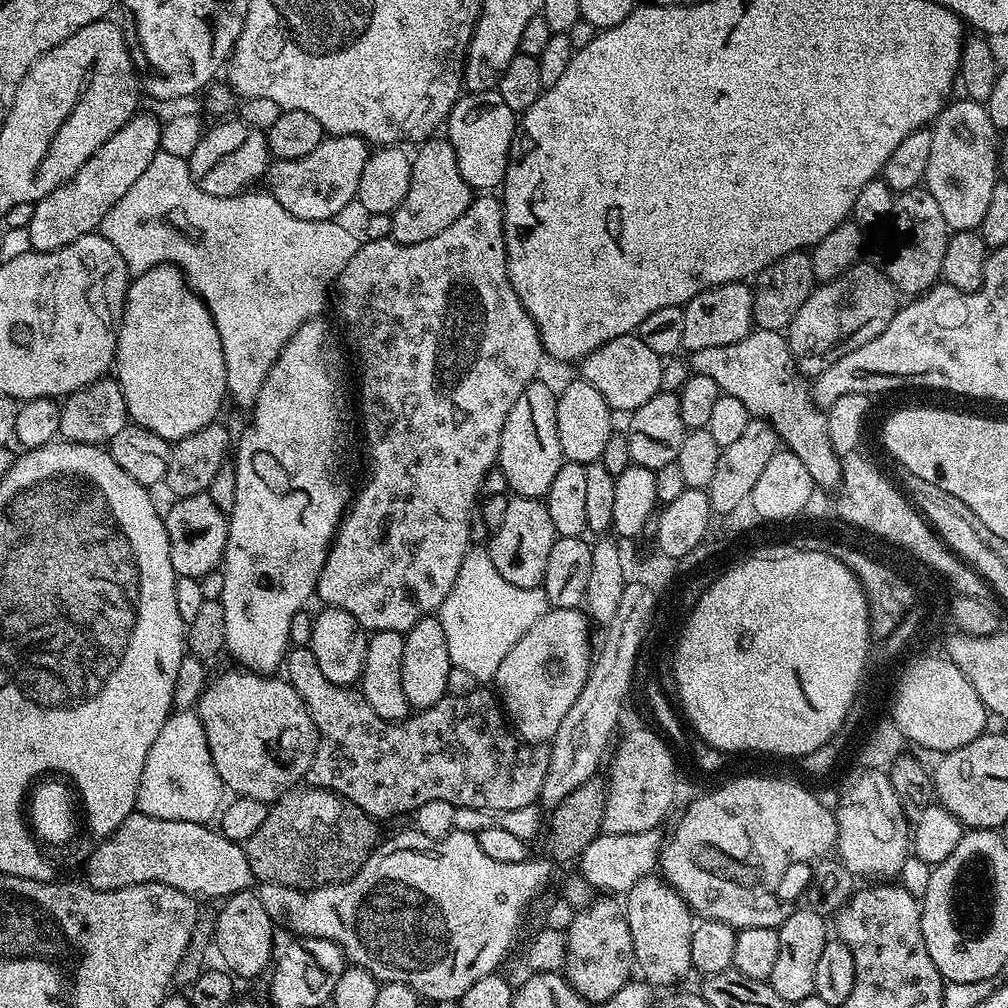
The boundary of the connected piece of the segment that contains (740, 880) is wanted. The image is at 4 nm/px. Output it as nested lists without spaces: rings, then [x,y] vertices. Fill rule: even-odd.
[[[740,776],[737,780],[732,780],[729,784],[724,784],[721,788],[716,788],[713,792],[708,792],[705,796],[700,796],[697,800],[692,800],[688,804],[688,809],[680,816],[680,821],[676,824],[676,829],[672,832],[669,840],[663,841],[658,853],[658,872],[669,887],[673,888],[688,904],[688,907],[700,920],[717,920],[726,922],[731,928],[753,928],[754,926],[766,926],[767,928],[779,929],[784,921],[786,908],[780,905],[780,900],[776,897],[776,891],[780,888],[780,883],[784,880],[784,875],[788,872],[791,864],[796,864],[799,860],[815,861],[817,858],[824,858],[836,847],[836,818],[831,807],[827,808],[814,793],[808,788],[803,788],[800,784],[795,784],[792,780],[779,780],[776,776]]]

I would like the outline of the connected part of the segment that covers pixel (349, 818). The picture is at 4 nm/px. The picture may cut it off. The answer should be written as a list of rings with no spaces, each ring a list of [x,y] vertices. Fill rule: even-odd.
[[[297,786],[272,801],[266,822],[243,845],[257,881],[311,890],[348,880],[370,858],[378,843],[377,821],[354,802],[324,788]]]

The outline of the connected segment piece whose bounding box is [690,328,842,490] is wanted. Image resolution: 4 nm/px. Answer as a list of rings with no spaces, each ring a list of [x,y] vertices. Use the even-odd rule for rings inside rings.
[[[756,328],[749,332],[746,338],[742,338],[738,342],[730,342],[730,346],[709,346],[706,350],[691,353],[690,359],[692,359],[690,368],[693,373],[706,374],[706,378],[714,378],[714,382],[718,382],[723,395],[738,398],[738,402],[742,402],[742,406],[746,406],[749,417],[766,420],[776,429],[783,447],[787,451],[798,454],[798,459],[805,464],[813,485],[817,489],[830,488],[830,490],[836,490],[839,487],[841,453],[837,452],[832,446],[827,415],[812,399],[809,381],[801,375],[796,363],[792,361],[790,348],[783,331],[775,332],[765,328]]]

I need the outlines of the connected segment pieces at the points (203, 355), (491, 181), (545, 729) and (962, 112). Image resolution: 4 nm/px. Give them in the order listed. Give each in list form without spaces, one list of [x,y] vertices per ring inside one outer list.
[[[175,264],[146,270],[129,283],[122,308],[124,317],[119,317],[116,329],[114,378],[126,398],[131,423],[169,442],[186,438],[213,423],[228,396],[222,338],[218,338],[218,326],[214,326],[210,310],[192,291],[183,272]]]
[[[498,90],[468,92],[457,100],[446,121],[446,138],[454,146],[459,173],[472,189],[496,190],[503,185],[517,127],[517,113],[512,112],[506,102],[502,102],[502,94]]]
[[[549,607],[546,614],[542,614],[542,618],[538,618],[538,622],[534,622],[534,626],[530,626],[530,630],[526,630],[526,634],[522,634],[522,638],[518,638],[518,642],[514,642],[514,646],[506,654],[506,658],[502,658],[502,666],[498,666],[498,674],[494,677],[495,695],[498,697],[498,703],[511,727],[517,736],[522,740],[528,741],[529,744],[547,745],[552,739],[552,735],[558,730],[562,718],[566,718],[566,710],[570,710],[570,706],[574,706],[574,698],[578,698],[578,694],[582,690],[582,686],[588,677],[590,667],[590,657],[593,655],[594,648],[588,645],[588,624],[590,620],[580,608],[554,608]]]
[[[959,99],[945,103],[931,125],[930,166],[926,166],[924,184],[934,194],[934,202],[942,209],[942,218],[946,218],[949,229],[971,232],[979,229],[982,218],[986,218],[990,194],[994,194],[998,179],[998,130],[990,122],[985,105]]]

